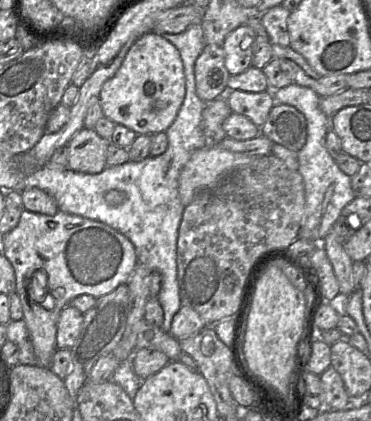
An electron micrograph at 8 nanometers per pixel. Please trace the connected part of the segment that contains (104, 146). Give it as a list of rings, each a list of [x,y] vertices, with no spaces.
[[[83,128],[67,144],[67,168],[74,172],[98,174],[106,167],[109,140],[100,137],[94,129]]]

